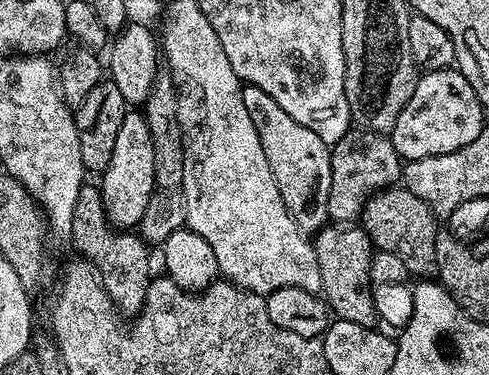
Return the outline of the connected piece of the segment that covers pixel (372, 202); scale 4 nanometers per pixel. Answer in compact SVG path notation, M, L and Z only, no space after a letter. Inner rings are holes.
M387 188L372 194L366 201L362 207L360 226L379 251L400 256L411 275L430 276L436 270L436 240L440 233L438 222L428 204L424 204L418 196L412 196L410 190Z

